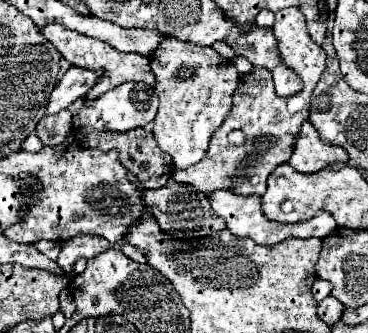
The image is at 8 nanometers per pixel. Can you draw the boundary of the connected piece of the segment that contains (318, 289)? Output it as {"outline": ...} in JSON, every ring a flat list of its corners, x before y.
{"outline":[[316,280,314,282,314,286,312,286,312,294,314,294,314,298,320,302,320,300,324,300,326,296,330,296,330,290,332,290,332,286,326,282,326,280]]}

